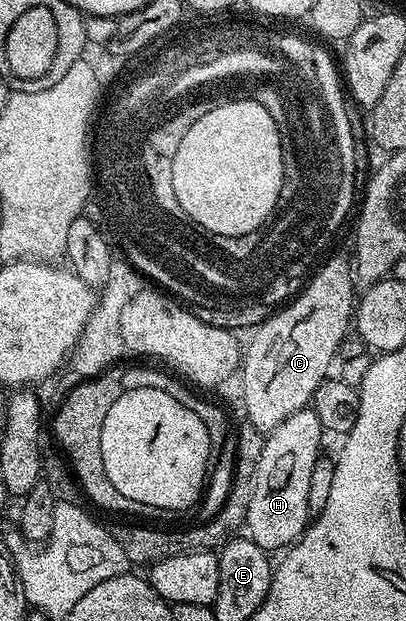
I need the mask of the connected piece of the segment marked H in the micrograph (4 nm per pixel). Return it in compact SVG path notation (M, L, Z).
M306 409L291 413L287 421L264 436L262 453L254 466L252 491L243 527L247 538L266 553L280 552L296 543L311 522L307 492L311 485L311 469L315 469L315 461L322 454L321 435L323 428L319 417L313 410Z

